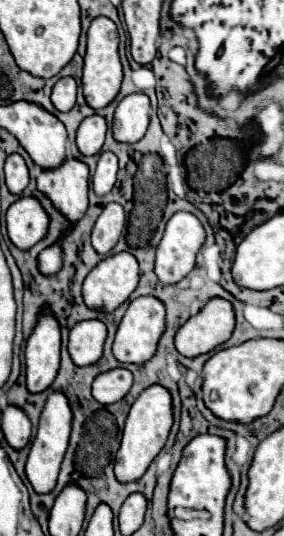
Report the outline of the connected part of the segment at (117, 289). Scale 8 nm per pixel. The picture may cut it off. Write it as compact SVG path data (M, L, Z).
M122 251L102 259L82 283L82 297L86 307L112 313L138 285L138 261Z

